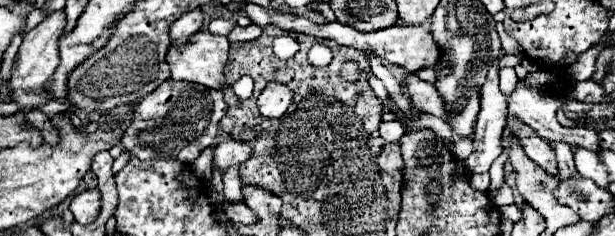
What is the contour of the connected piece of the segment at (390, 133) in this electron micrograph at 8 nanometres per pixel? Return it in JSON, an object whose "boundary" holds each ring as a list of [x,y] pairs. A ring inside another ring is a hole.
{"boundary":[[[394,120],[394,122],[382,122],[380,124],[380,136],[386,140],[386,142],[398,142],[404,134],[404,126],[400,120]]]}

